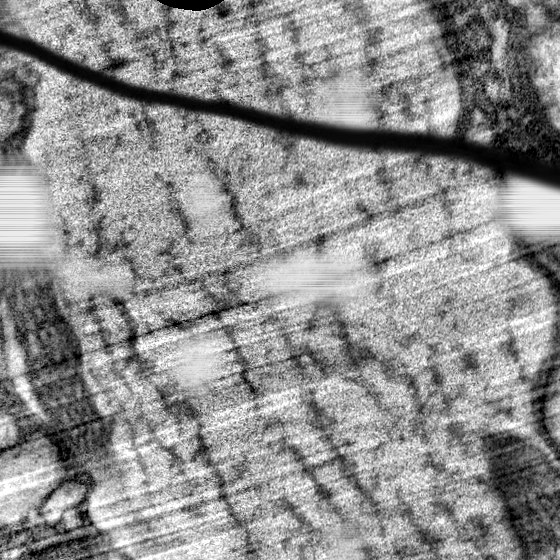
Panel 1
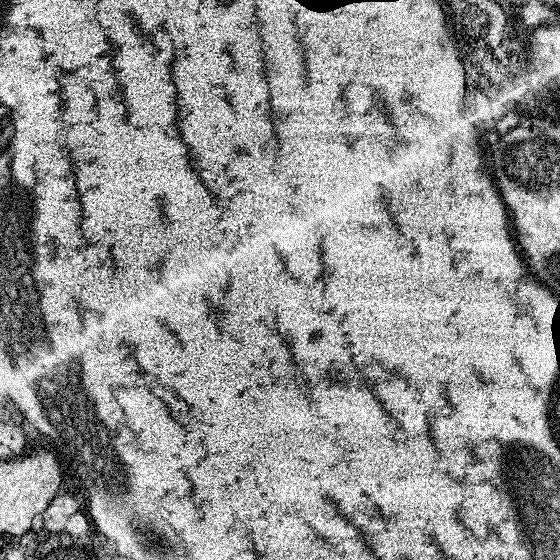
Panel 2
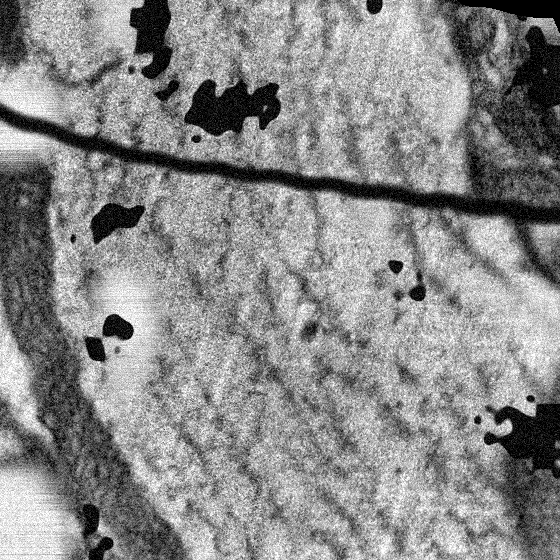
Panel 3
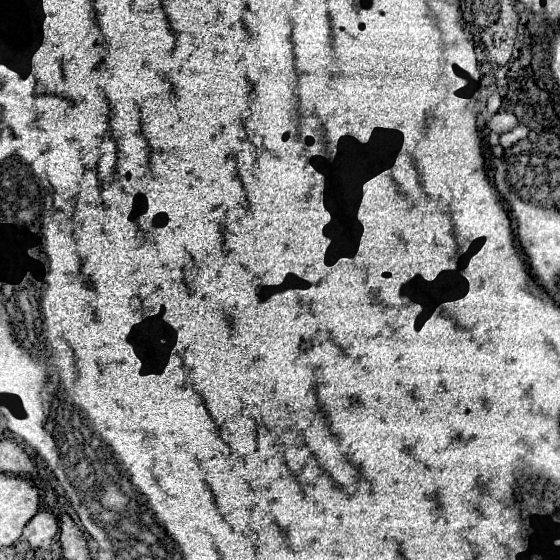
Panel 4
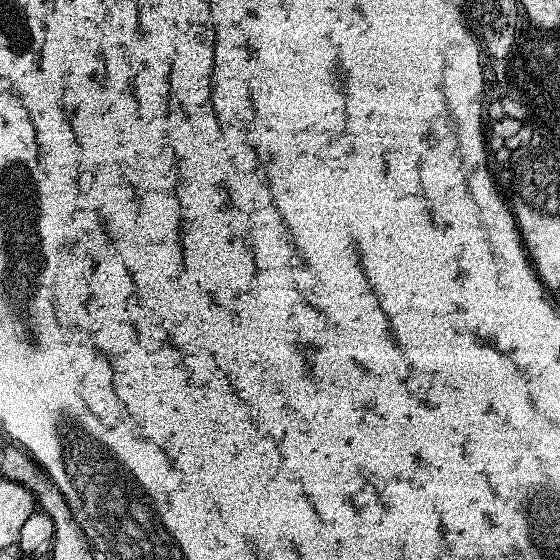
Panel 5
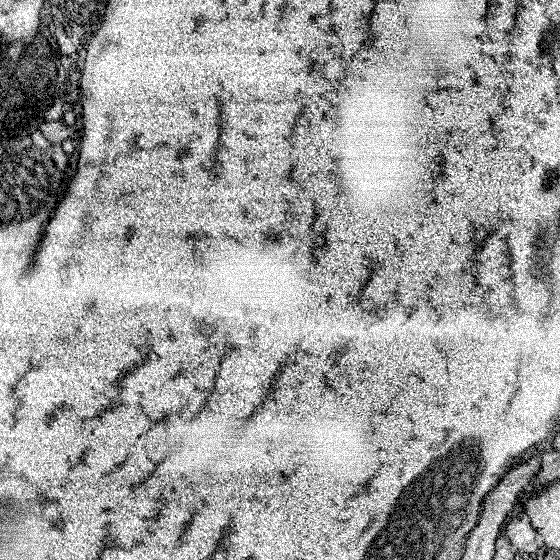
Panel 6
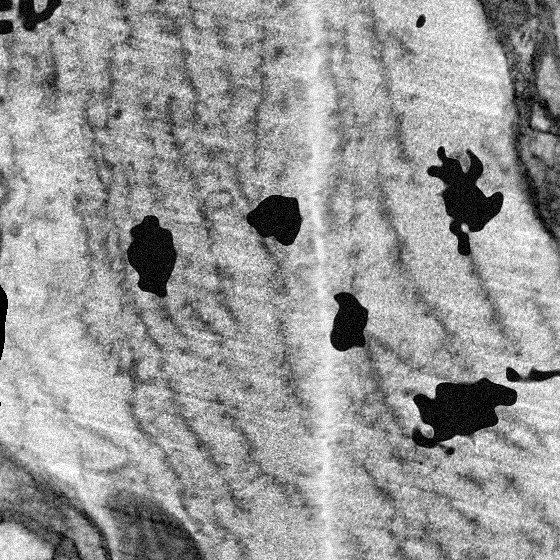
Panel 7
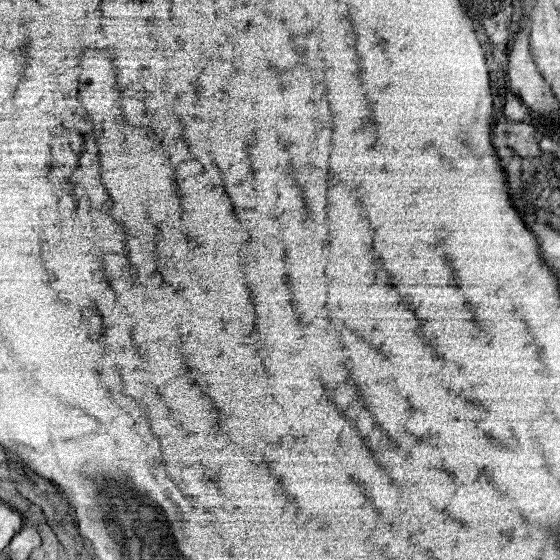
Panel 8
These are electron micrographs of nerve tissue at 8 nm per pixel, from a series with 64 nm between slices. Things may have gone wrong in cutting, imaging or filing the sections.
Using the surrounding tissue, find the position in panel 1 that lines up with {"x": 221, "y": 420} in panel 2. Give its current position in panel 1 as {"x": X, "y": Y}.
{"x": 217, "y": 411}

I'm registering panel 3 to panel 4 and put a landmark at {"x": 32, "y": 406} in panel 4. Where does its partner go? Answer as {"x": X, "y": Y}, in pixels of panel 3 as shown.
{"x": 34, "y": 400}

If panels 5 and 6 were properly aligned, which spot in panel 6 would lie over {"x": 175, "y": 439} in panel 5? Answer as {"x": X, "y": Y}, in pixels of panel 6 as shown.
{"x": 377, "y": 438}

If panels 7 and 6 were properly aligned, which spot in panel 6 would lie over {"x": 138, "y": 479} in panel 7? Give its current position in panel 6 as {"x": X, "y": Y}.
{"x": 445, "y": 446}

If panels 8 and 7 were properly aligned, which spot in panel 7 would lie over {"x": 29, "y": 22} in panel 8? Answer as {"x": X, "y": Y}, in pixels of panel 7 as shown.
{"x": 57, "y": 55}

